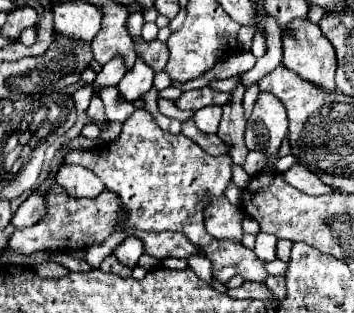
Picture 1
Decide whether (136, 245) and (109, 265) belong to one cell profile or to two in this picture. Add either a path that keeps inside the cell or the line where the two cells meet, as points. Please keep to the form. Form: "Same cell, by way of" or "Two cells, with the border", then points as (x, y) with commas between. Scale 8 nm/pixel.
Two cells, with the border (113, 254), (122, 263), (125, 263), (126, 265), (128, 265), (128, 267), (133, 268)

